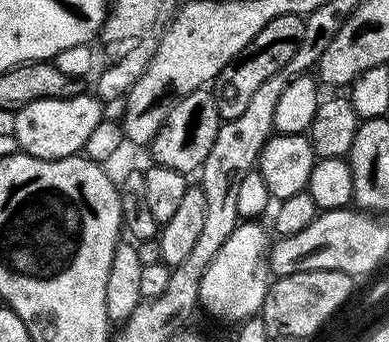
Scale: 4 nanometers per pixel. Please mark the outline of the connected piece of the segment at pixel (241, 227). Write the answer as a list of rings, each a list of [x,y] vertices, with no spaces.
[[[258,221],[239,222],[232,237],[228,237],[228,241],[224,241],[224,245],[220,245],[220,253],[216,253],[216,257],[212,257],[212,261],[200,281],[198,301],[201,310],[206,310],[212,318],[219,319],[222,323],[237,325],[243,323],[245,319],[253,319],[261,312],[264,305],[266,291],[272,282],[269,257],[272,239],[271,236],[266,236],[266,231],[260,224],[261,222]]]

